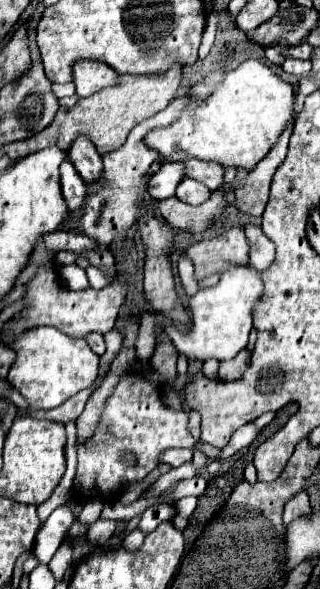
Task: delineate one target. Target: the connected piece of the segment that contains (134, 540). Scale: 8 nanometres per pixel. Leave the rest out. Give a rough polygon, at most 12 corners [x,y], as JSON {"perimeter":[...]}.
{"perimeter":[[140,530],[130,532],[124,538],[126,550],[140,550],[144,534]]}

